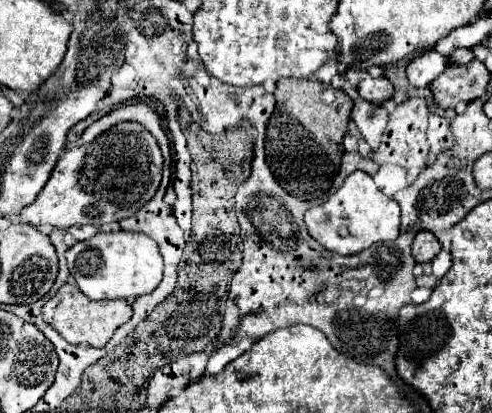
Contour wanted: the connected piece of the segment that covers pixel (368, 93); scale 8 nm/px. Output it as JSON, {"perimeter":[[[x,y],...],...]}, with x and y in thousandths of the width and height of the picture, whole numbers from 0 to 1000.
{"perimeter":[[[742,186],[734,201],[730,201],[730,230],[742,240],[742,245],[754,245],[754,249],[774,249],[783,240],[795,240],[799,230],[799,206],[787,186]]]}

